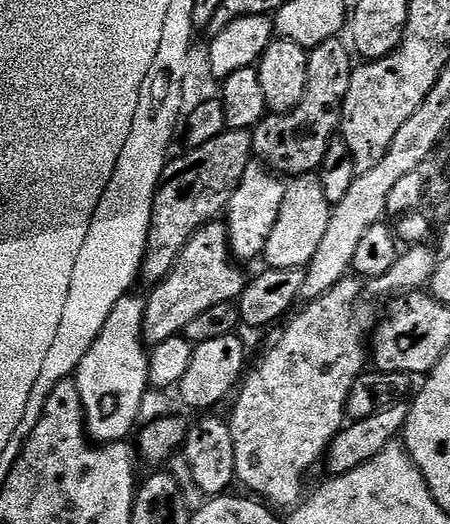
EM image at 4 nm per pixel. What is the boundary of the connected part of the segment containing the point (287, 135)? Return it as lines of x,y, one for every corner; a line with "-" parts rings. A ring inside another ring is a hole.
341,38
329,39
312,48
308,61
308,85
300,105
283,115
267,114
253,132
253,154
279,176
315,174
325,161
329,143
339,134
342,106
348,97
348,85
356,66
355,60
350,60
351,48
342,42

